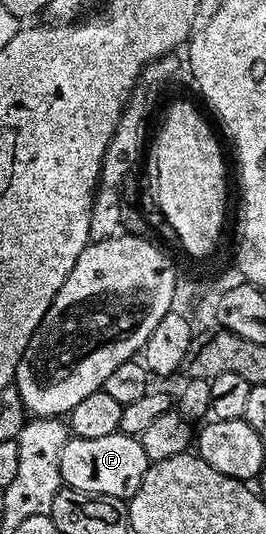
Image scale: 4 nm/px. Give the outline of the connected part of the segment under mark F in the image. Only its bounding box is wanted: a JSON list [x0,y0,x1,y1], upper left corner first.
[59,432,151,500]

